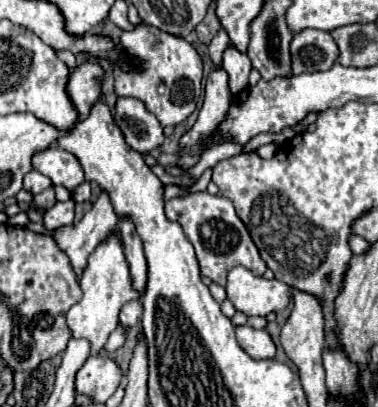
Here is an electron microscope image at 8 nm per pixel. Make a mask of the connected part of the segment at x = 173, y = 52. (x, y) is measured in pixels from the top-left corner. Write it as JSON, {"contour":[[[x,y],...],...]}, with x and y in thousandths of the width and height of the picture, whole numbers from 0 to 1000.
{"contour":[[[376,57],[354,76],[323,81],[312,120],[344,145],[344,160],[354,170],[328,174],[312,155],[296,155],[307,233],[370,243],[386,258],[386,268],[413,283],[413,292],[423,297],[429,312],[481,302],[519,268],[519,253],[524,253],[519,243],[529,243],[529,229],[534,229],[534,140],[519,130],[519,120],[503,106],[492,106],[476,91],[455,91],[450,81],[434,81],[423,71],[402,71],[402,66]]]}

